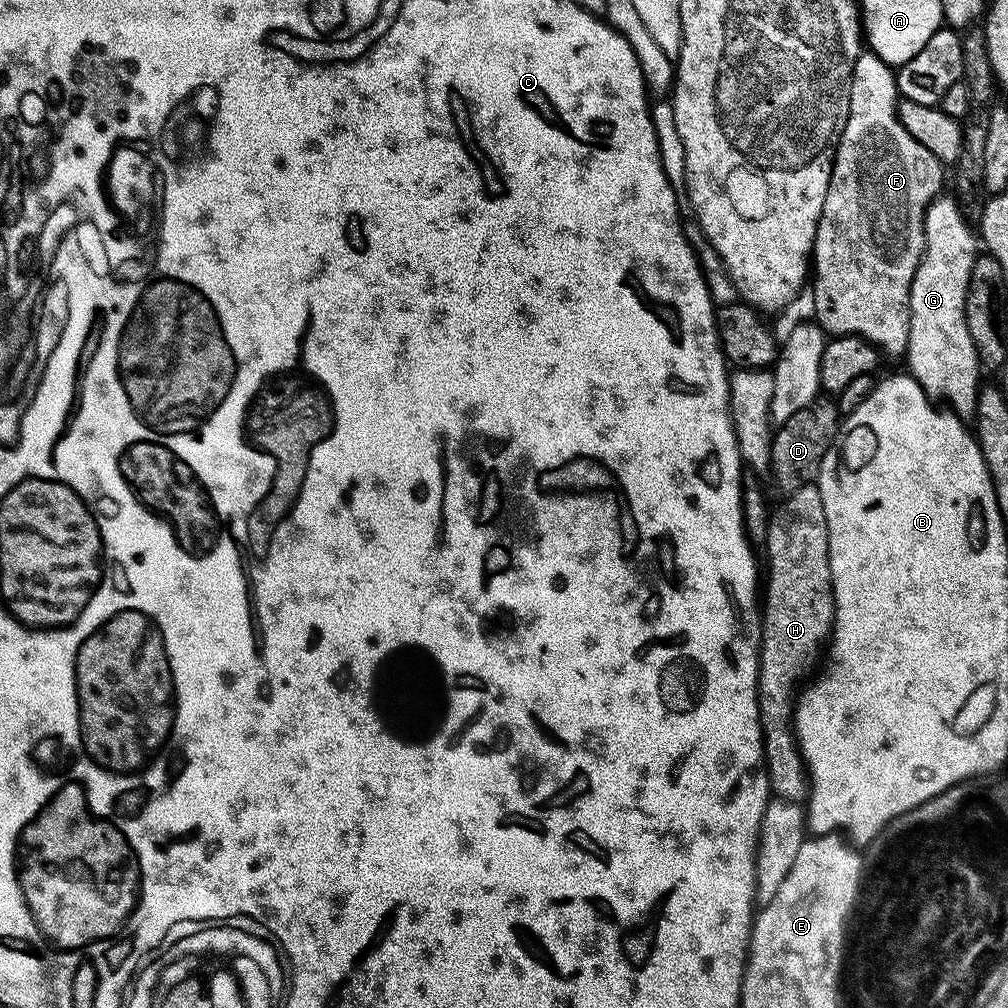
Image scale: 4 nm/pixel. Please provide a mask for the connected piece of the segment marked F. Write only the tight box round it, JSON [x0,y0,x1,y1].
[810,59,946,357]

